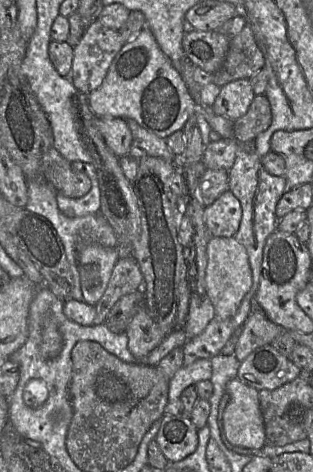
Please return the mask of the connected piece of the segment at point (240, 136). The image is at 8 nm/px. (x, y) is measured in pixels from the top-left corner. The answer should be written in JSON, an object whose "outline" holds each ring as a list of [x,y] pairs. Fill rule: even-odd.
{"outline":[[[255,95],[245,115],[234,121],[233,139],[244,144],[266,131],[272,122],[271,107],[267,97]]]}

